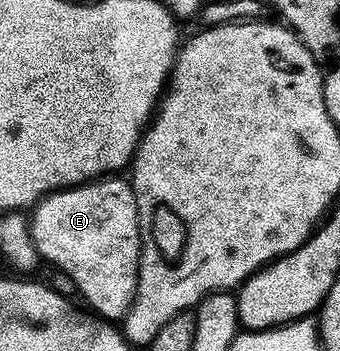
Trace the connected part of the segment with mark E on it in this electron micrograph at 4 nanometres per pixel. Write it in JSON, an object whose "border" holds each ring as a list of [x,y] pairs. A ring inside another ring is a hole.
{"border":[[[111,174],[101,180],[91,180],[88,184],[78,184],[75,188],[62,188],[58,192],[51,192],[49,196],[43,196],[33,205],[33,212],[34,216],[29,217],[30,233],[39,257],[45,263],[47,260],[55,264],[78,287],[79,294],[91,304],[89,307],[101,319],[121,321],[134,301],[138,285],[138,259],[142,249],[136,194],[129,179]]]}

